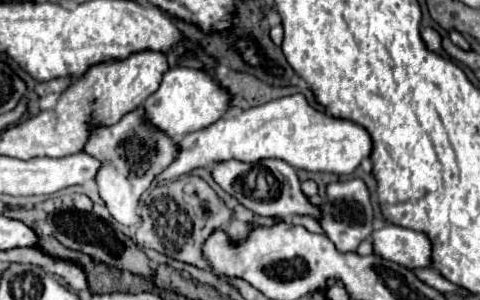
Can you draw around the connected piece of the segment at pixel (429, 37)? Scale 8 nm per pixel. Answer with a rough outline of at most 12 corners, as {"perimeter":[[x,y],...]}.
{"perimeter":[[422,29],[422,41],[434,53],[442,49],[440,35],[430,29]]}

